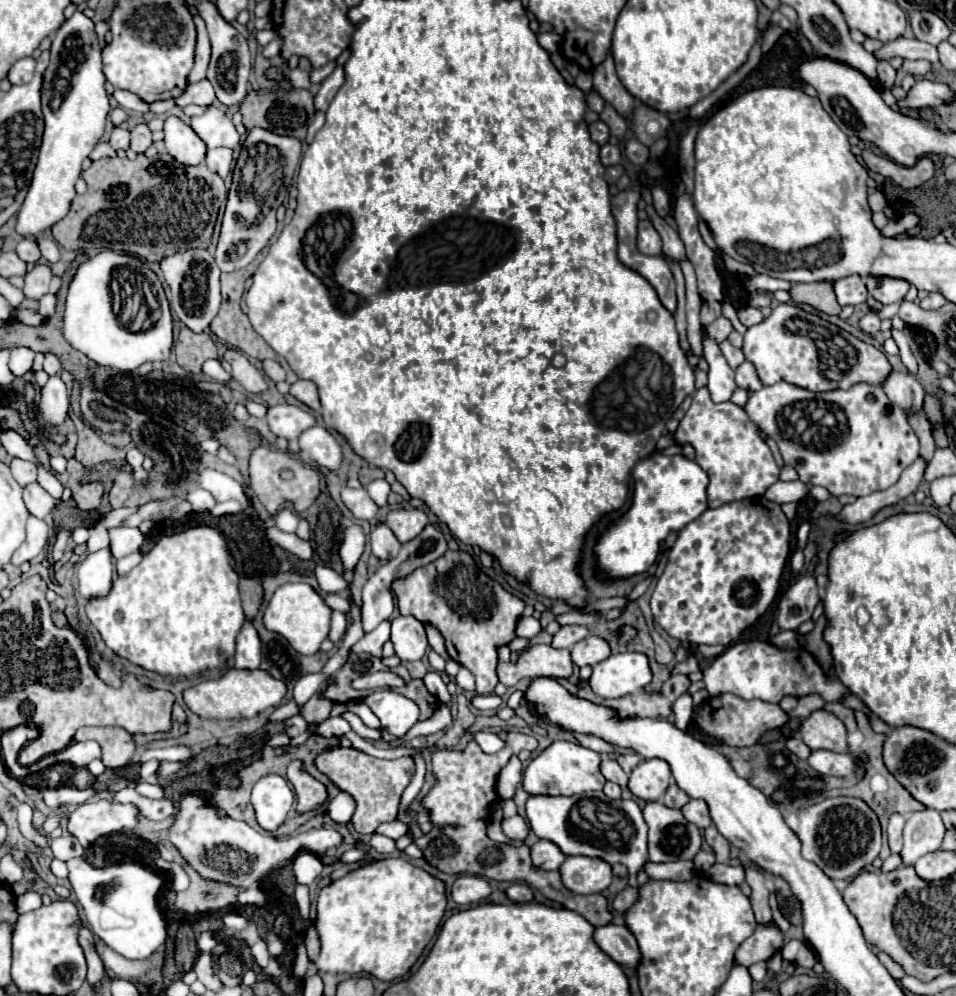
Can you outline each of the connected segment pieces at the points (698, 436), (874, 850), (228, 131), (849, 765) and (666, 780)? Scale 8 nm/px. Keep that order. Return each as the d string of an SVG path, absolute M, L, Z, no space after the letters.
M698 388L692 396L692 404L684 418L680 420L680 426L672 434L676 444L690 444L696 452L694 460L702 466L702 470L708 474L710 484L708 484L708 508L718 508L726 502L742 500L742 498L754 498L754 496L764 496L768 486L772 486L778 480L780 468L776 466L772 452L766 444L766 440L760 436L760 430L750 422L748 414L744 408L736 406L734 402L712 402L710 394L706 394L706 388Z
M828 798L826 802L802 810L798 818L800 824L796 828L796 834L802 840L802 856L808 862L814 862L832 880L854 878L880 854L882 832L878 816L860 798Z
M208 106L204 114L192 116L190 126L208 148L224 146L234 150L240 146L240 134L236 132L232 120L218 106Z
M816 750L810 754L808 764L820 774L828 774L834 778L846 778L854 772L854 758L850 754L834 754L830 750Z
M650 758L650 760L642 760L632 770L628 788L634 796L646 802L652 802L664 796L670 782L672 782L672 772L670 772L668 762L660 758Z

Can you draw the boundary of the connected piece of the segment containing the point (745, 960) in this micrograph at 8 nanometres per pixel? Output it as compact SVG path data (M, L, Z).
M774 922L768 926L758 926L756 932L750 938L746 938L736 950L736 962L742 966L750 966L754 962L768 960L782 948L782 944L782 930Z

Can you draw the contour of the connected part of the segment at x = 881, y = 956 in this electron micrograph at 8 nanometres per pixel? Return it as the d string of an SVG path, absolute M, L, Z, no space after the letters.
M878 952L878 960L886 966L886 970L892 974L892 978L896 978L896 980L900 980L900 978L904 978L906 976L906 972L902 970L902 966L900 964L896 964L888 954L884 954L884 952Z

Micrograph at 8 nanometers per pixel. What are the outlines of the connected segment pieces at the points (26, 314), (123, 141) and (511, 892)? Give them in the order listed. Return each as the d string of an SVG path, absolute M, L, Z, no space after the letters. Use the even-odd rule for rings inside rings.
M14 308L14 314L16 314L18 322L24 322L28 326L40 326L44 322L44 318L38 312L32 312L32 310L18 310L18 308Z
M116 126L112 130L108 142L110 142L110 146L114 150L128 150L128 146L130 146L130 132L126 130L126 126Z
M512 884L512 886L506 890L506 896L508 896L512 902L530 902L530 900L532 900L532 890L530 890L526 884Z

